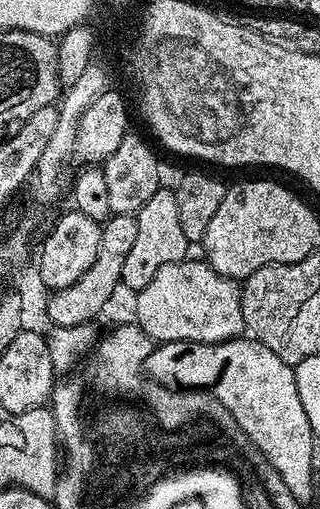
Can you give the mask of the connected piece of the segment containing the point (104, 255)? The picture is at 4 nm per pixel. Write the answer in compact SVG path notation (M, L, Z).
M135 214L115 215L103 220L100 228L102 233L102 243L98 245L98 257L94 257L94 265L61 291L53 291L48 299L48 319L52 327L69 327L89 323L95 320L95 315L107 305L115 293L116 287L121 286L120 274L122 264L126 261L126 253L130 253L130 248L134 245L134 236L138 233Z

